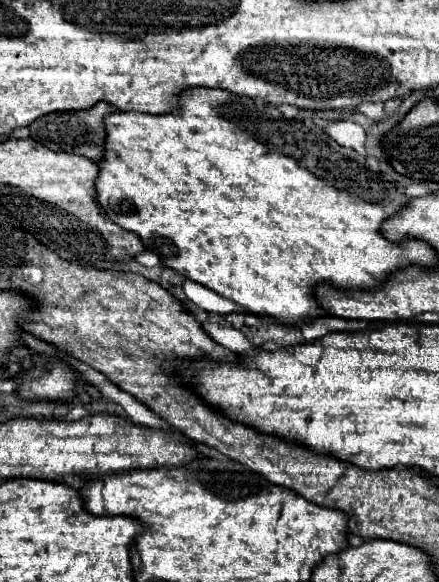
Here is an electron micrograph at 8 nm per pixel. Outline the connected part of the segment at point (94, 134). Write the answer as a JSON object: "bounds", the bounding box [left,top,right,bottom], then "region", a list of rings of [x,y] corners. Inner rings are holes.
{"bounds":[30,103,110,161],"region":[[[96,103],[94,107],[86,111],[60,111],[60,113],[50,113],[40,119],[36,119],[30,125],[30,133],[34,141],[40,141],[42,145],[54,149],[54,151],[66,151],[66,153],[76,153],[90,157],[92,161],[102,161],[104,159],[104,119],[110,115],[108,103]]]}

